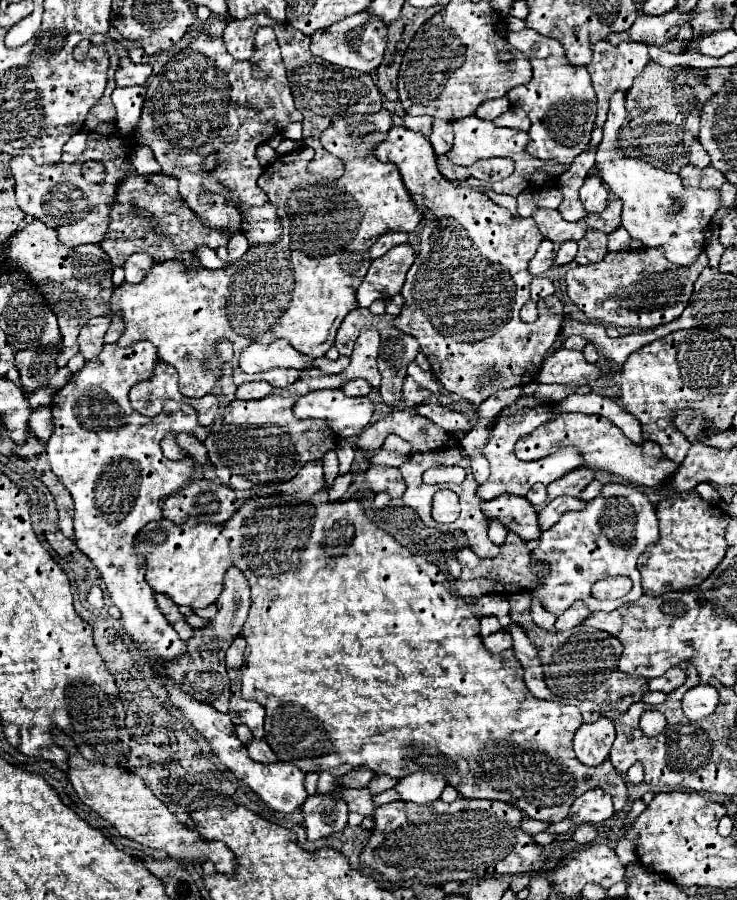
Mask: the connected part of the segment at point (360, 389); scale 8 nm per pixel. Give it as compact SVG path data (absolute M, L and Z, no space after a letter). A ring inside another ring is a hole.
M354 378L354 380L346 380L340 390L342 390L346 396L366 396L372 388L370 388L370 384L368 384L366 380Z

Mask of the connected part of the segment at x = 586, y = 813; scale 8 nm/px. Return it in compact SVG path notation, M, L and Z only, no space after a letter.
M596 788L596 790L588 790L586 794L582 794L574 804L572 804L572 812L566 820L558 822L558 824L548 824L546 832L548 834L566 834L570 828L574 828L578 822L590 822L590 824L600 824L606 818L610 818L614 814L612 808L612 798Z

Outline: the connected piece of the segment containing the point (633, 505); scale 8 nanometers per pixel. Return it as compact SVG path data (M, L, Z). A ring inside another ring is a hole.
M604 484L600 496L596 496L582 512L566 512L552 528L542 532L542 544L532 556L538 562L548 562L550 574L536 590L532 590L532 594L556 616L574 600L582 600L590 610L614 610L626 602L638 600L642 588L636 560L648 546L656 544L656 540L660 540L660 532L652 502L632 484ZM608 576L628 576L634 580L634 586L618 600L594 598L594 582Z

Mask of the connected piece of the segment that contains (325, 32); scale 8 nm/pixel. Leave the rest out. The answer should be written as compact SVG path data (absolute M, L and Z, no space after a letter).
M368 12L348 16L328 28L316 30L310 36L310 52L314 56L320 56L322 60L342 68L354 68L358 72L372 72L374 68L378 68L382 62L384 48L386 48L386 24L382 20L376 20L376 16L368 16Z

